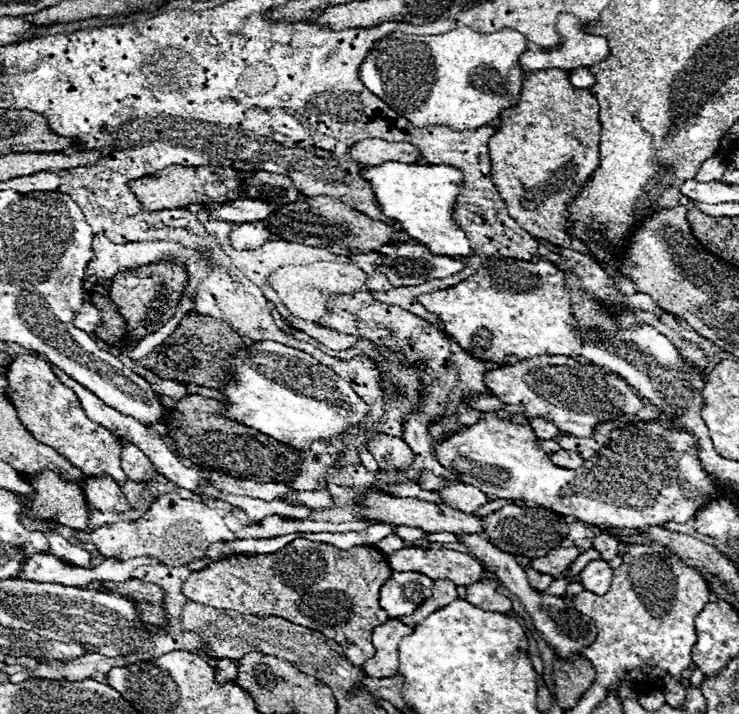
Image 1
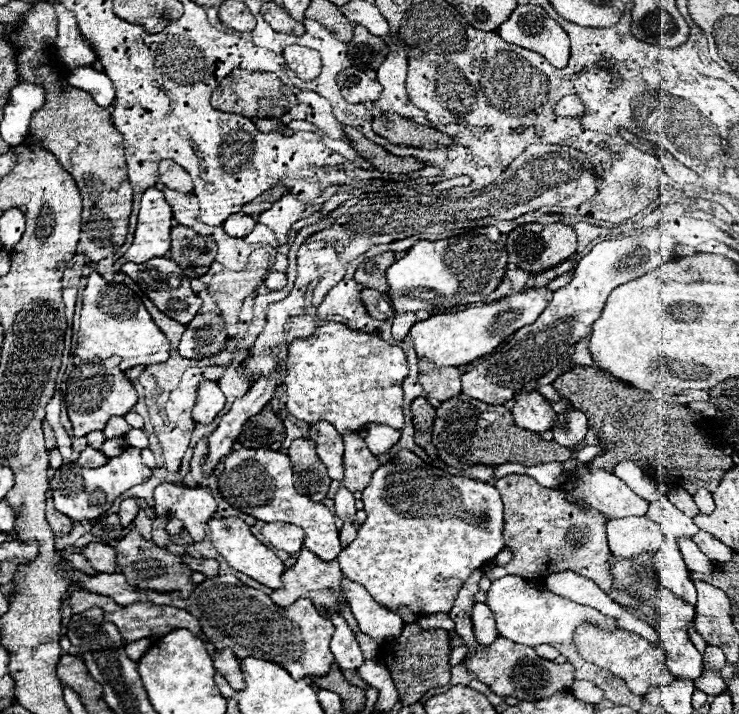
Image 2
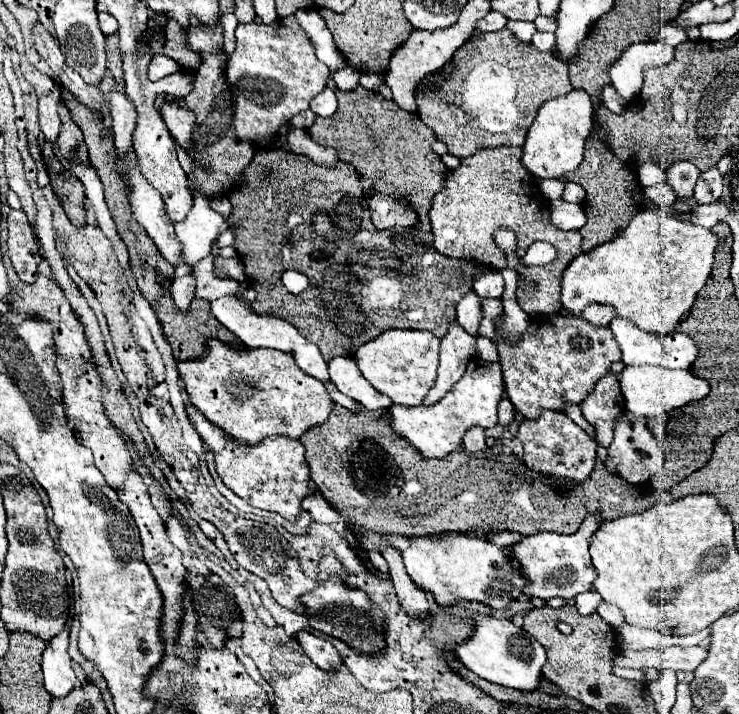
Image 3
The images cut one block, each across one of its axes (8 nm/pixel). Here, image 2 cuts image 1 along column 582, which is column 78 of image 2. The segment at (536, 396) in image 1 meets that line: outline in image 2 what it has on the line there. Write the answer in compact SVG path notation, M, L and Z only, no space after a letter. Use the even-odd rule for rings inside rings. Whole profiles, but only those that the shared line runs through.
M120 358L86 360L74 366L66 382L68 416L74 426L74 436L82 438L94 430L104 430L104 424L112 416L126 416L138 400L138 394L126 374L118 368Z

